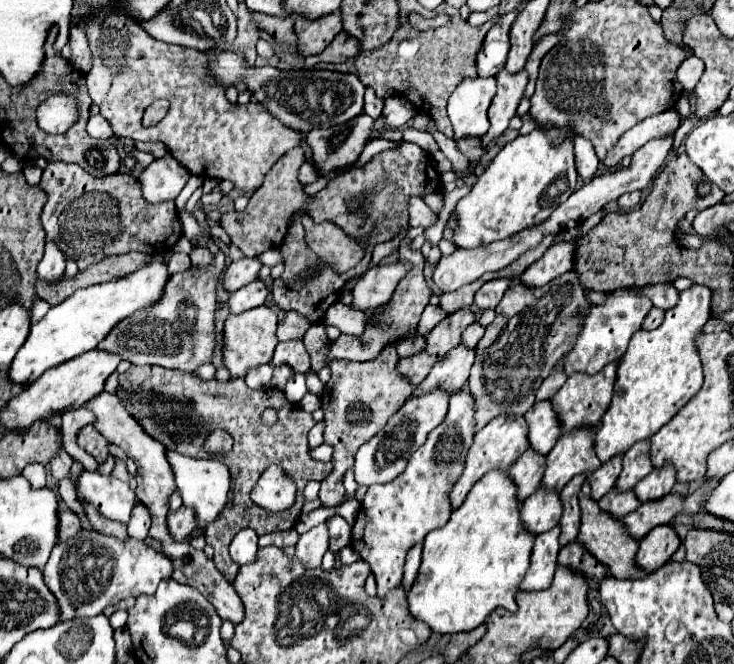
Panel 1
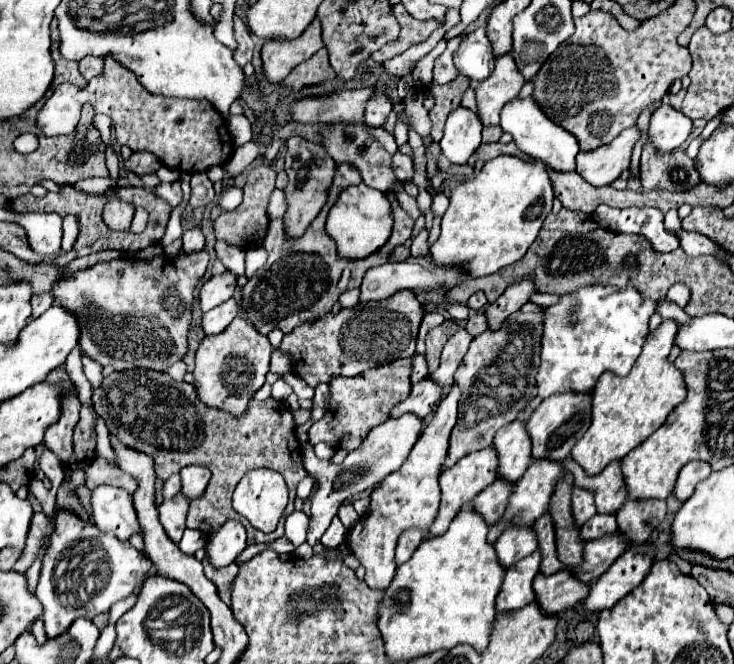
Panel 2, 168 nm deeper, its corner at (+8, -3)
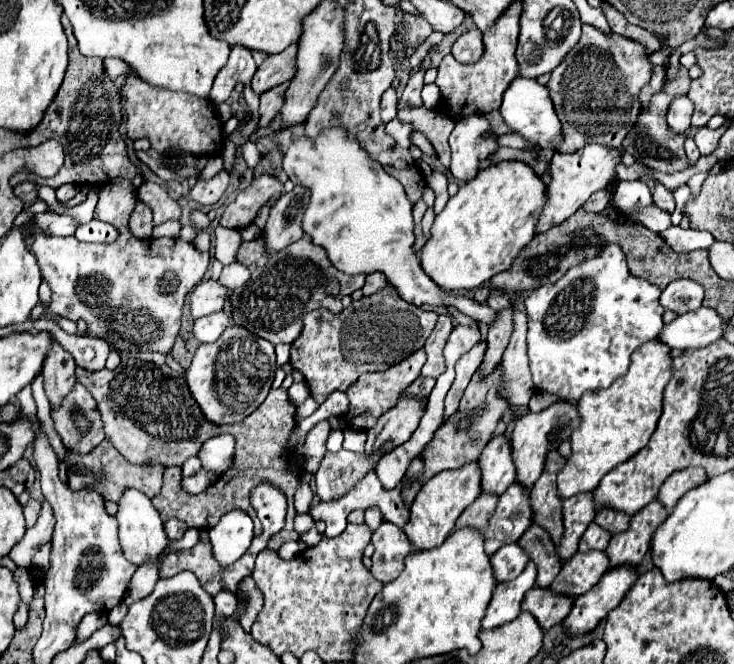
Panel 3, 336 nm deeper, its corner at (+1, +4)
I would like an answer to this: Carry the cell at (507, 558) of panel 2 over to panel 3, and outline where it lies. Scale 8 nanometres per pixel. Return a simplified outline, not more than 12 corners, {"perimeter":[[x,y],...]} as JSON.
{"perimeter":[[517,542],[491,556],[499,582],[513,580],[529,562]]}

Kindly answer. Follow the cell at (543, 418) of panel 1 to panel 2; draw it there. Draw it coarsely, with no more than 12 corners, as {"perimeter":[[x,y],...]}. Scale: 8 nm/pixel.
{"perimeter":[[524,423],[498,429],[498,477],[516,483],[532,461]]}

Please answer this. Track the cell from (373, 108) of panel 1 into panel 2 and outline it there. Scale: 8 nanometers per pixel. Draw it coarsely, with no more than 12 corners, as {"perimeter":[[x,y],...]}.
{"perimeter":[[376,93],[366,105],[364,123],[382,127],[392,111],[388,95]]}

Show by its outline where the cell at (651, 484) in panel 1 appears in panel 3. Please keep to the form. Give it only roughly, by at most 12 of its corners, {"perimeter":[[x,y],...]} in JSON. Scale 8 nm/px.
{"perimeter":[[651,502],[611,536],[611,566],[637,566],[667,518]]}

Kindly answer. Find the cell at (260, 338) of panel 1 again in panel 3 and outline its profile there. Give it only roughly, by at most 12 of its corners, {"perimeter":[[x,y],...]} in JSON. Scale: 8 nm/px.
{"perimeter":[[243,326],[201,344],[187,370],[215,424],[267,398],[275,346]]}

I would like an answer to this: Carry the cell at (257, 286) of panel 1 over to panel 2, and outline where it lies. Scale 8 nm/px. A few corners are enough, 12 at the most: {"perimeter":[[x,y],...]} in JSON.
{"perimeter":[[238,299],[202,315],[204,335],[222,333],[242,311]]}

